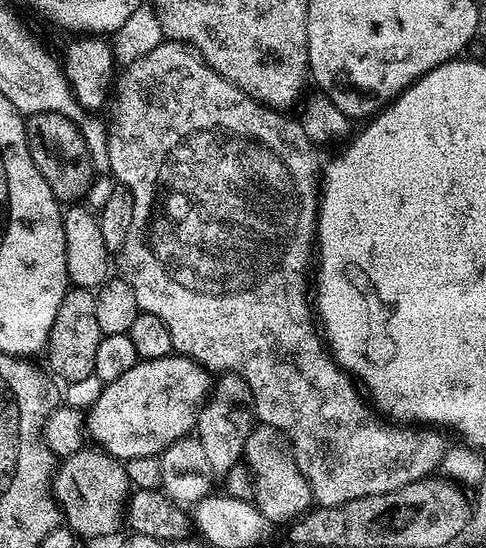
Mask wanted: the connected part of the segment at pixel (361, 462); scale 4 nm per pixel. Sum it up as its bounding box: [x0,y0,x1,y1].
[106,39,446,506]

